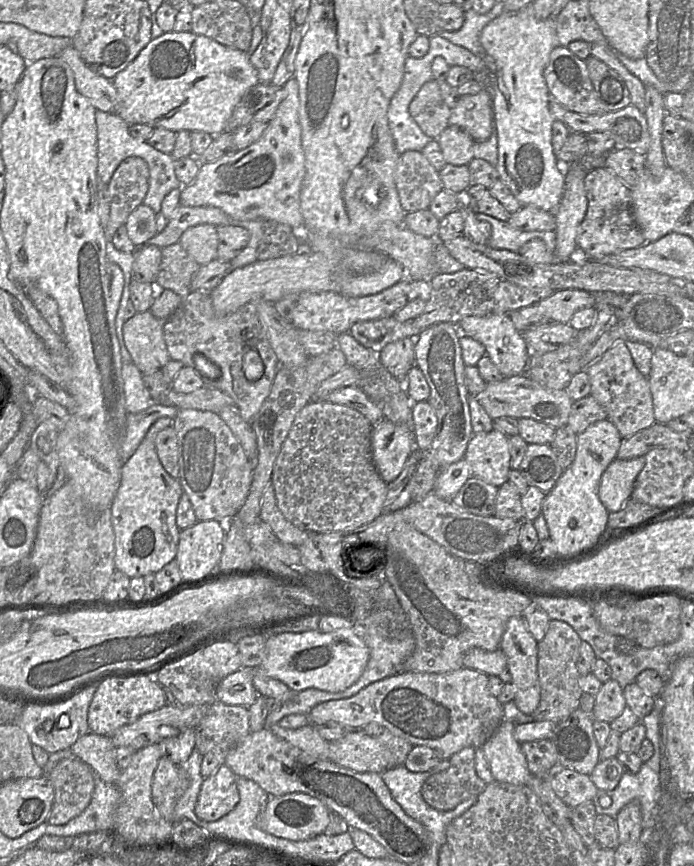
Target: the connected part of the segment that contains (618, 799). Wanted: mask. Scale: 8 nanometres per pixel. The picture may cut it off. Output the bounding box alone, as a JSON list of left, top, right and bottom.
[593,763,660,830]

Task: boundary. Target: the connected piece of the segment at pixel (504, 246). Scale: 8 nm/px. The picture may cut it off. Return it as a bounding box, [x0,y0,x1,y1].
[476,213,555,253]

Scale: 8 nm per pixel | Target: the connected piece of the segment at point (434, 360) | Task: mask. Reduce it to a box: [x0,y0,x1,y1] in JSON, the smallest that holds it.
[414,322,474,481]

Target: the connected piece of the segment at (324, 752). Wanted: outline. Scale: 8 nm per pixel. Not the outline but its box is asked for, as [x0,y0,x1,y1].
[269,723,330,759]

